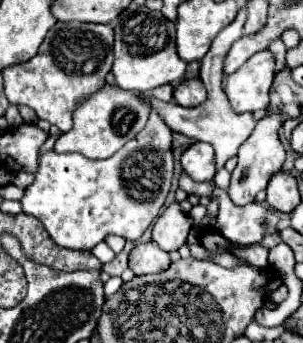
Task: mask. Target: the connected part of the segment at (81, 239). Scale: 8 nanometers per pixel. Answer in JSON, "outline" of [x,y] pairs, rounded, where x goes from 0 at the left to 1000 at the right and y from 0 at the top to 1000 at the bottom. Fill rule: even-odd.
{"outline":[[[495,329],[495,347],[482,370],[436,405],[422,411],[389,446],[376,446],[356,464],[284,464],[264,446],[218,446],[191,452],[178,440],[158,440],[132,464],[132,499],[125,522],[112,522],[106,539],[86,545],[79,574],[66,580],[73,615],[92,627],[112,627],[172,703],[191,720],[211,726],[304,726],[317,708],[343,703],[356,679],[396,685],[422,703],[449,703],[488,656],[528,627],[528,609],[548,586],[548,569],[561,557],[561,522],[568,522],[568,399],[554,364],[515,335]]]}

